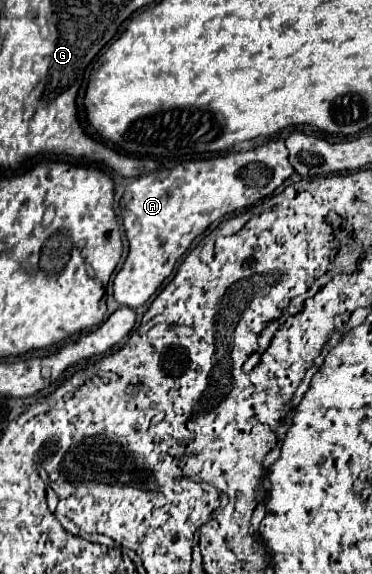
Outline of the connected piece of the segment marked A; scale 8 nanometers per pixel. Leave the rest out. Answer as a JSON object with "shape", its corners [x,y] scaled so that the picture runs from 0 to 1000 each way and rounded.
{"shape":[[[761,244],[707,251],[669,265],[621,265],[605,272],[583,272],[562,277],[511,279],[476,286],[462,294],[419,296],[358,314],[341,321],[331,348],[325,348],[325,380],[336,394],[336,408],[347,418],[347,443],[331,460],[331,467],[315,474],[304,488],[309,523],[325,533],[374,537],[384,533],[417,505],[433,498],[433,491],[465,474],[470,456],[503,439],[513,422],[540,411],[562,390],[578,383],[626,373],[648,362],[680,359],[685,352],[723,341],[745,324],[755,324],[777,307],[788,303],[788,289],[772,275],[772,258]]]}

